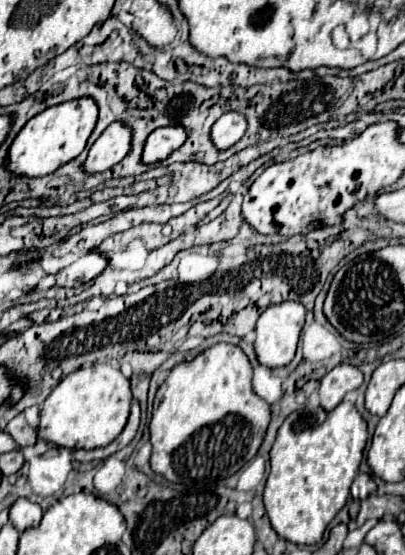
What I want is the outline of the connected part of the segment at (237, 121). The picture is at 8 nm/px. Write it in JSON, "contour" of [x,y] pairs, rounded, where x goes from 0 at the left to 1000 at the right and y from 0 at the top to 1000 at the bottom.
{"contour":[[[558,202],[519,231],[519,252],[528,267],[563,270],[602,245],[602,238],[607,238],[607,213],[588,202]]]}

